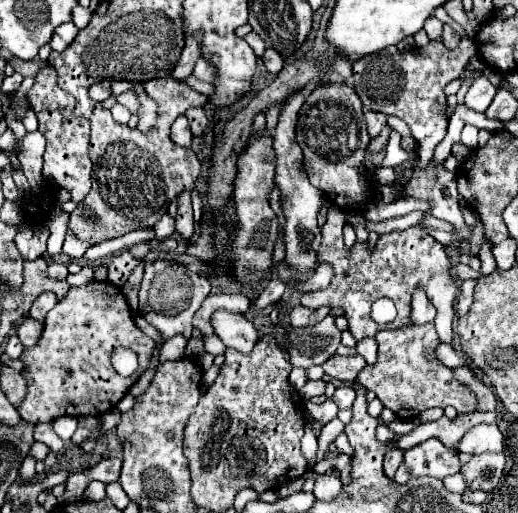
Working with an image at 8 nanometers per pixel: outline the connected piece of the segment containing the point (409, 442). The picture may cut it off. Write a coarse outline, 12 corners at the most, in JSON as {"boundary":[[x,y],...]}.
{"boundary":[[472,412],[418,426],[394,446],[412,446],[438,438],[444,446],[456,442],[476,424],[494,424],[496,412]]}

